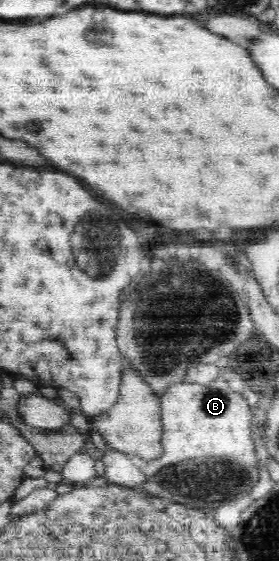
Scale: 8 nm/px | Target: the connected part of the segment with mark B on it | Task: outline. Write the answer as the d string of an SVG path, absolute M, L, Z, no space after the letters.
M218 377L210 384L198 384L197 381L183 381L170 385L159 396L163 437L163 453L153 462L145 462L142 472L146 480L140 486L134 486L143 494L166 498L176 504L186 504L204 510L204 506L218 506L220 500L236 499L251 492L258 482L259 461L254 454L254 441L250 435L253 408L244 399L241 392L232 388L226 378Z

